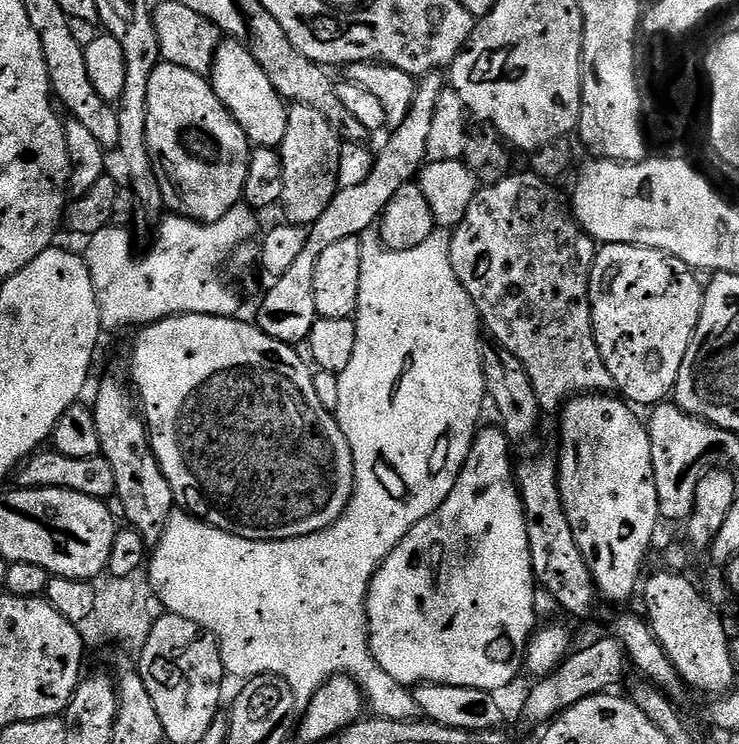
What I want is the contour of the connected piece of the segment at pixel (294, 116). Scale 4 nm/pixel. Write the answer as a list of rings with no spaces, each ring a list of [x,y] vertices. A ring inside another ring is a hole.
[[[292,104],[288,108],[286,138],[278,149],[284,164],[284,189],[280,204],[284,208],[283,219],[290,224],[310,226],[336,196],[338,191],[337,172],[342,141],[330,122],[314,106]]]

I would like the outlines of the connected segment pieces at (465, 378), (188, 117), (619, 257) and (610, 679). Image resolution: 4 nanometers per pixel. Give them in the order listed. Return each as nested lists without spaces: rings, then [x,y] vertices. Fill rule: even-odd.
[[[434,230],[430,238],[426,238],[422,246],[414,246],[414,250],[389,252],[375,235],[368,234],[363,237],[360,245],[362,270],[354,317],[356,321],[354,358],[350,358],[350,366],[346,366],[346,370],[338,374],[338,410],[334,414],[354,458],[356,485],[344,513],[329,528],[324,528],[309,536],[299,536],[289,540],[247,540],[205,524],[203,520],[189,516],[183,510],[176,510],[164,523],[162,538],[151,549],[150,559],[146,564],[146,575],[153,596],[158,597],[168,612],[178,614],[182,618],[190,618],[190,622],[194,622],[214,637],[222,658],[222,666],[229,677],[237,676],[237,681],[240,682],[250,680],[254,676],[282,678],[286,686],[290,686],[296,699],[296,707],[300,710],[307,706],[310,698],[332,676],[348,676],[363,690],[367,707],[375,715],[395,720],[415,720],[420,716],[420,707],[415,695],[405,685],[394,682],[394,678],[390,678],[390,674],[386,674],[386,670],[382,670],[382,666],[378,666],[378,662],[372,657],[372,651],[368,645],[368,587],[372,581],[372,575],[380,569],[381,562],[396,549],[398,542],[402,542],[402,538],[406,538],[408,531],[418,526],[422,518],[438,510],[438,506],[442,506],[450,490],[454,490],[454,482],[470,454],[472,440],[482,424],[480,411],[483,410],[484,404],[486,408],[482,354],[480,353],[482,325],[470,294],[464,289],[462,282],[458,282],[458,274],[454,274],[454,266],[450,262],[449,239],[447,231]]]
[[[160,63],[150,74],[150,90],[146,90],[146,142],[148,143],[148,153],[152,156],[152,169],[156,171],[156,177],[162,190],[165,209],[169,213],[177,216],[184,216],[187,220],[198,220],[201,224],[213,224],[218,222],[229,210],[237,207],[241,203],[244,194],[244,183],[248,173],[248,157],[250,155],[250,145],[242,126],[226,110],[226,106],[218,98],[218,94],[212,89],[211,83],[205,77],[194,74],[190,70],[182,70],[182,66]]]
[[[605,244],[597,251],[592,263],[592,273],[590,274],[590,302],[592,303],[592,325],[594,326],[594,338],[598,342],[598,350],[602,354],[602,362],[606,370],[610,370],[610,378],[613,385],[620,388],[619,395],[623,397],[629,405],[648,404],[655,406],[665,403],[673,395],[678,378],[678,370],[682,370],[682,362],[686,358],[686,350],[692,344],[692,339],[696,333],[696,327],[702,314],[702,302],[704,301],[704,289],[700,288],[695,281],[693,269],[689,268],[686,262],[682,262],[673,256],[667,256],[664,252],[659,252],[653,248],[643,248],[633,244]]]
[[[615,638],[607,639],[596,640],[593,644],[586,645],[585,648],[578,649],[579,647],[577,647],[575,651],[564,657],[563,662],[550,675],[539,677],[535,681],[536,685],[533,686],[532,693],[529,694],[528,701],[524,704],[524,716],[530,723],[540,724],[539,726],[547,725],[555,720],[560,713],[565,712],[567,708],[572,708],[578,702],[582,702],[591,696],[603,696],[609,690],[615,689],[612,687],[620,679],[622,679],[621,681],[625,679],[624,664],[626,668],[626,657],[624,655],[624,648]]]

